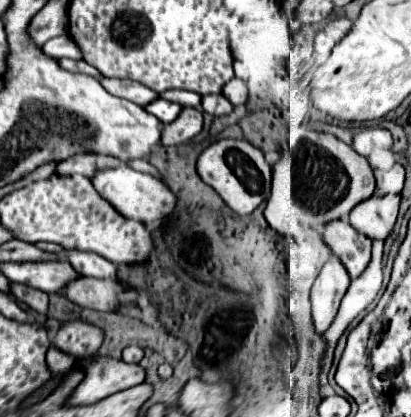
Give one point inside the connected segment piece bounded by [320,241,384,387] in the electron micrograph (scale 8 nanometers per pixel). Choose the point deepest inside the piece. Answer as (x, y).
(362, 290)

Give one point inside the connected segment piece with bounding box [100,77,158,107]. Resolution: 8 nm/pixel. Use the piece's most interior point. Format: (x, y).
(124, 88)

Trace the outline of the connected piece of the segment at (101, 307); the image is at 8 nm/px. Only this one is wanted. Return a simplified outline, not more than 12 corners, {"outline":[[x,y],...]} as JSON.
{"outline":[[78,277],[64,287],[72,303],[96,311],[112,311],[116,279]]}

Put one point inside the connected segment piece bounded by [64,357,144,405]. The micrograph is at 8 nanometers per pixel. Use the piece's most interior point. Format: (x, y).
(105, 376)

